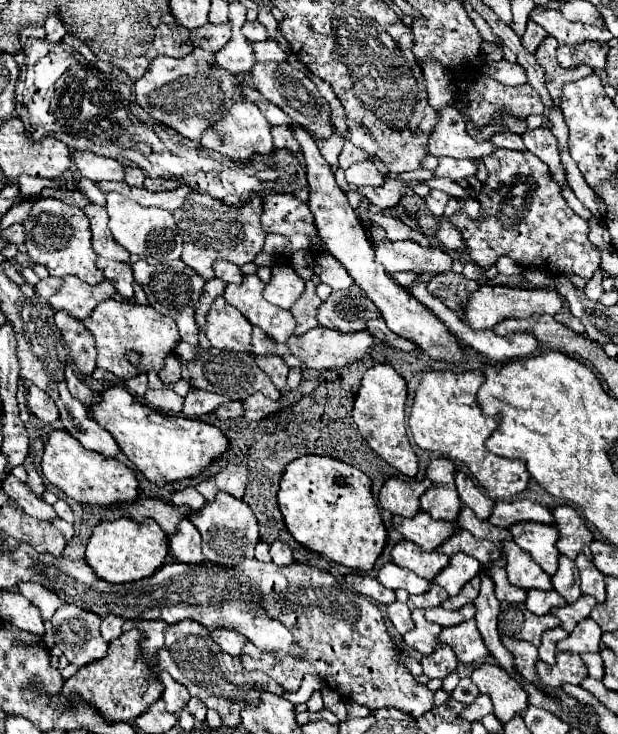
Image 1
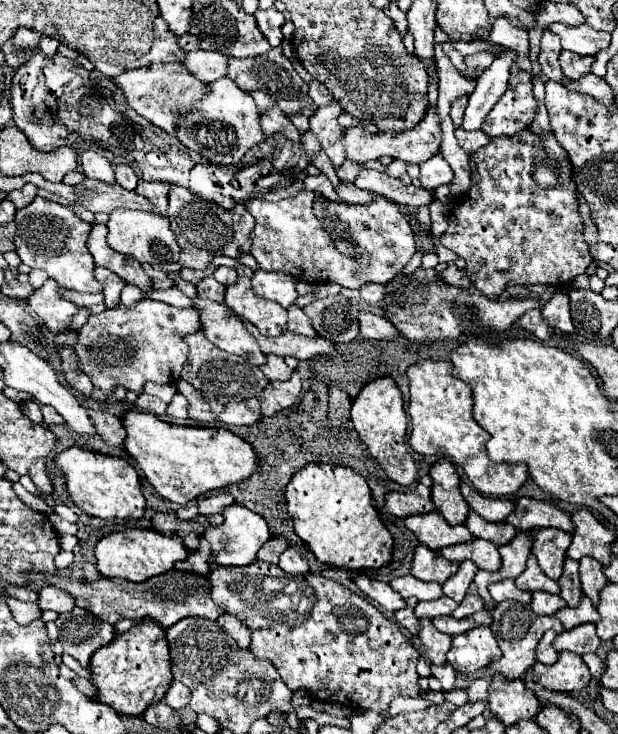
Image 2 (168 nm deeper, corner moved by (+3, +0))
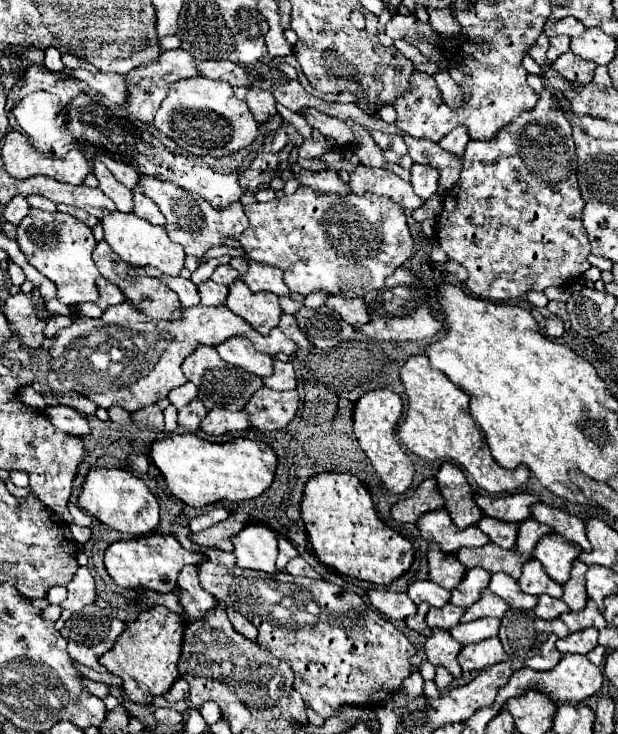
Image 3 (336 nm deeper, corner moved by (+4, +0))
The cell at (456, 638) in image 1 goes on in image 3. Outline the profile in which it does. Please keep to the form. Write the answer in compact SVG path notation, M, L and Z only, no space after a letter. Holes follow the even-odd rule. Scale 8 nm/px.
M491 637L489 641L481 641L477 645L467 645L459 653L459 665L463 671L481 671L491 665L507 661L507 653L501 647L501 641L497 637Z

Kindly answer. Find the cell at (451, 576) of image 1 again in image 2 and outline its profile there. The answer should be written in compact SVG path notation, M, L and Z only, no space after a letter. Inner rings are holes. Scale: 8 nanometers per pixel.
M462 561L462 563L458 565L458 573L454 573L454 575L442 585L444 595L450 597L450 599L454 599L456 603L460 603L462 597L466 595L468 585L472 583L476 571L478 571L478 567L476 567L472 561Z

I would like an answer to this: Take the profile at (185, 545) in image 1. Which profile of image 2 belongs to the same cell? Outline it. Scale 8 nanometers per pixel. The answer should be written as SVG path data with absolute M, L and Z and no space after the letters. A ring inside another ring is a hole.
M200 537L200 547L196 551L190 551L188 557L184 561L178 561L176 567L180 571L190 571L190 573L198 573L198 575L208 575L210 571L210 565L208 565L208 559L210 559L210 545L204 537Z

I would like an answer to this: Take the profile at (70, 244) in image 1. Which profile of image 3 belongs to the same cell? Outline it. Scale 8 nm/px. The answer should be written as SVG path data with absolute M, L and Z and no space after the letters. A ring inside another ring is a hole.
M31 209L29 217L19 223L17 243L25 253L27 261L55 283L59 303L73 307L85 301L97 301L95 281L101 275L91 257L97 245L91 227L65 213L47 213L41 209Z

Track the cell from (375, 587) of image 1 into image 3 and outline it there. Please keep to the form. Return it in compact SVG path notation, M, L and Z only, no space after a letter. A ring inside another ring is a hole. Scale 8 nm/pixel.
M373 589L367 593L371 605L387 615L389 619L405 619L417 611L417 605L409 599L407 593L393 593L385 589Z

